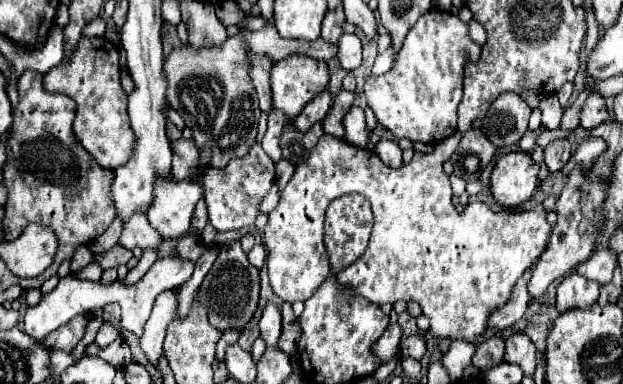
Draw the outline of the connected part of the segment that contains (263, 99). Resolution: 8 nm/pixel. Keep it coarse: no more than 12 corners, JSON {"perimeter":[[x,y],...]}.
{"perimeter":[[253,56],[249,76],[257,90],[261,110],[271,110],[267,78],[271,60]]}

